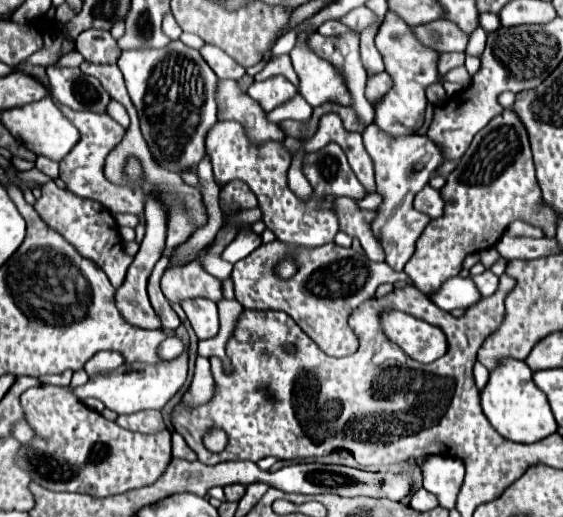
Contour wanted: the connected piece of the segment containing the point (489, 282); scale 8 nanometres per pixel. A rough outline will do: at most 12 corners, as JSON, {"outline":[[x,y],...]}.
{"outline":[[492,271],[472,275],[482,297],[492,295],[498,287],[498,277]]}

